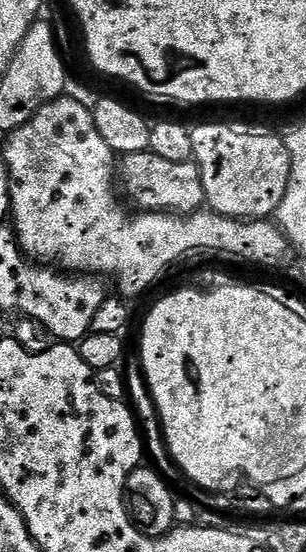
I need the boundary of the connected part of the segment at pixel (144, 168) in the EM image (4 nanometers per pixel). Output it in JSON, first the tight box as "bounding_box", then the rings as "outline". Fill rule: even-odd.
{"bounding_box":[119,149,206,214],"outline":[[[148,149],[138,154],[126,154],[119,162],[119,178],[124,193],[126,190],[133,197],[133,202],[137,205],[134,207],[141,212],[195,214],[206,205],[201,173],[192,160],[163,160],[163,156],[155,156]]]}

